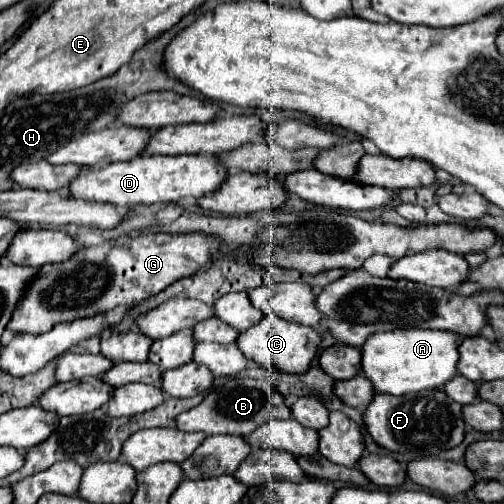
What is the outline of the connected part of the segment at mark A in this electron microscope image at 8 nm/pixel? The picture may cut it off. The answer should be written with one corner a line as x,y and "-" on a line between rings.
397,329
397,331
387,331
387,333
377,333
377,335
371,335
367,341
365,341
365,347
363,347
363,361
361,361
361,367
363,367
363,375
373,383
375,391
377,393
389,393
389,395
407,395
407,393
413,393
413,391
425,391
425,389
441,389
445,387
447,381
451,381
455,375
457,375
457,363
459,363
459,351
457,347
461,345
463,337
459,333
453,333
453,331
437,331
437,329

